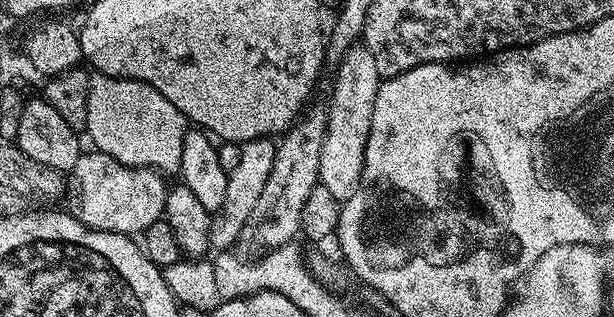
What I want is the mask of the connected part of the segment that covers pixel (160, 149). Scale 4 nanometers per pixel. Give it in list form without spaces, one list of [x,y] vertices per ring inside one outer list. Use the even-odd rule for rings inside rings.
[[[93,75],[89,78],[84,132],[89,133],[96,152],[111,155],[111,159],[124,165],[170,175],[181,168],[187,119],[167,95],[159,95],[147,83],[128,81],[126,77]]]

